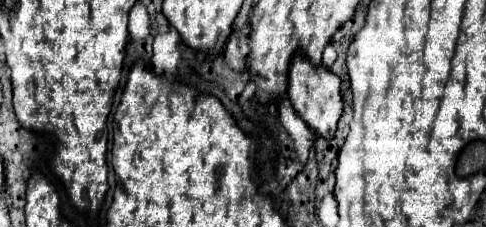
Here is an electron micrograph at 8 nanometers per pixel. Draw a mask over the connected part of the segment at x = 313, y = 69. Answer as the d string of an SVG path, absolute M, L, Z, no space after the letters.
M297 53L291 59L289 67L289 87L287 87L287 97L291 99L295 111L303 117L303 121L315 129L317 135L329 139L335 135L337 121L343 111L343 101L341 101L341 79L327 67L323 65L313 65L307 55Z

